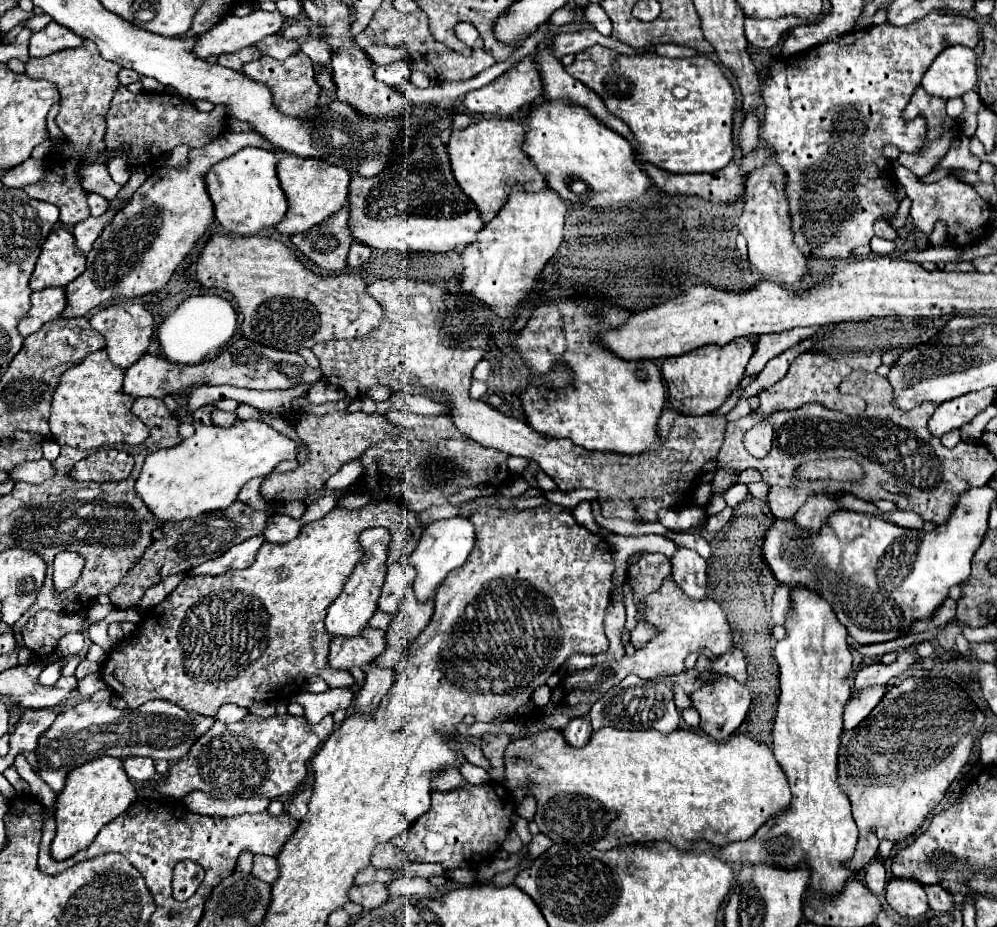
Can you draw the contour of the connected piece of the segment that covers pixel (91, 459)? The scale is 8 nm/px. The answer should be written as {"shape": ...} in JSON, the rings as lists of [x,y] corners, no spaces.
{"shape":[[[102,449],[78,461],[72,469],[72,477],[78,481],[122,481],[129,477],[134,459],[124,449]]]}

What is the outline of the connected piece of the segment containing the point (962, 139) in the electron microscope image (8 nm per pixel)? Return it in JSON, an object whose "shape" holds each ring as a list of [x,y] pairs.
{"shape":[[[960,135],[954,139],[945,157],[936,165],[935,169],[963,168],[966,171],[977,172],[980,159],[974,156],[969,148],[970,138]]]}

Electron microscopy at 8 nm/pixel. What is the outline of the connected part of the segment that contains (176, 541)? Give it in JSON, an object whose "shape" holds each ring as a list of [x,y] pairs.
{"shape":[[[234,501],[228,509],[216,513],[204,513],[204,517],[196,517],[196,521],[182,521],[180,525],[164,525],[162,527],[164,539],[150,543],[150,547],[132,565],[132,569],[128,569],[128,573],[120,579],[116,589],[108,593],[108,597],[116,607],[136,607],[148,587],[156,585],[168,575],[198,567],[204,561],[224,555],[230,547],[246,541],[252,535],[262,533],[266,529],[266,521],[268,521],[266,513],[254,511],[242,501]]]}

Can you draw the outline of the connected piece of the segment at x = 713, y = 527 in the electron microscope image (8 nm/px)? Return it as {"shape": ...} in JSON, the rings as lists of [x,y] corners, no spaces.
{"shape":[[[726,506],[721,512],[708,518],[704,529],[708,532],[718,533],[730,521],[732,515],[733,509]]]}

